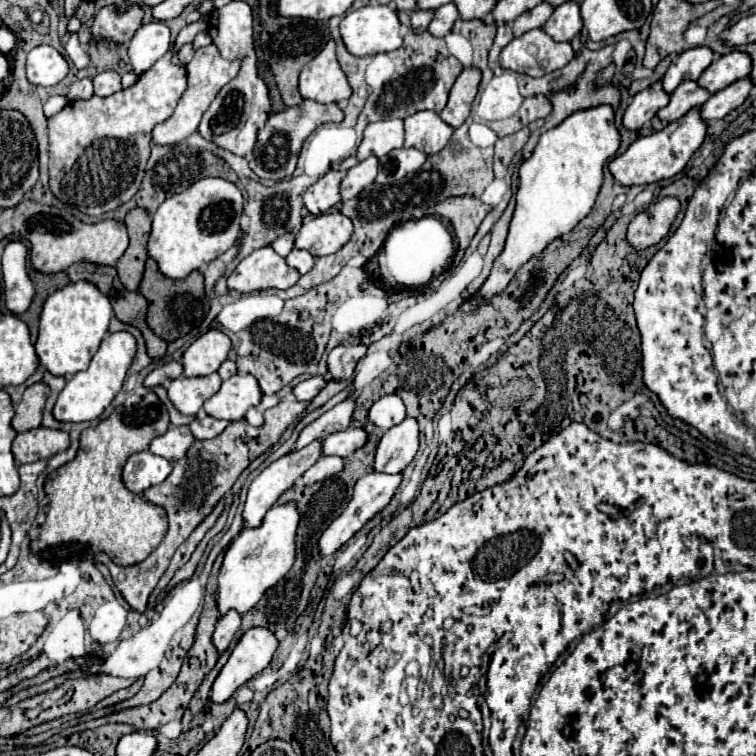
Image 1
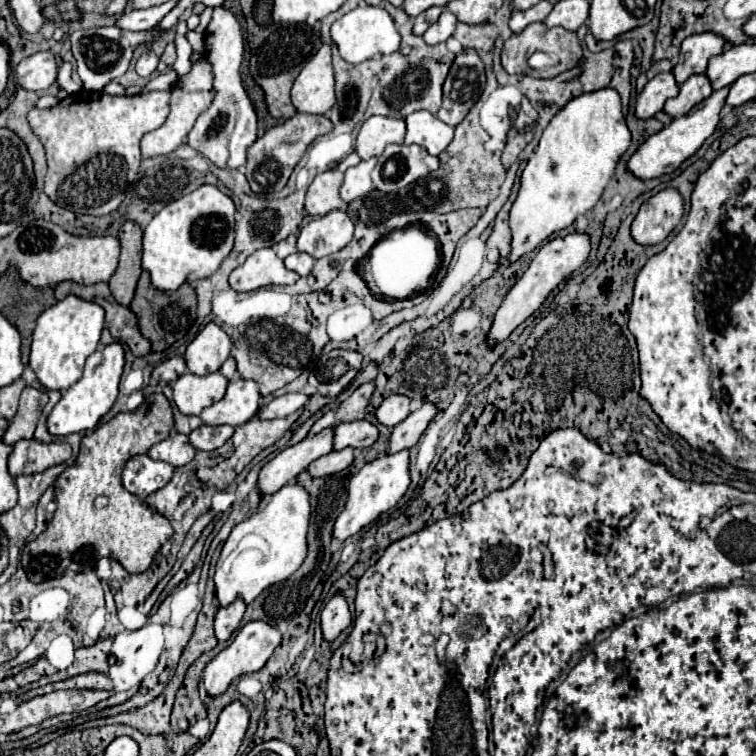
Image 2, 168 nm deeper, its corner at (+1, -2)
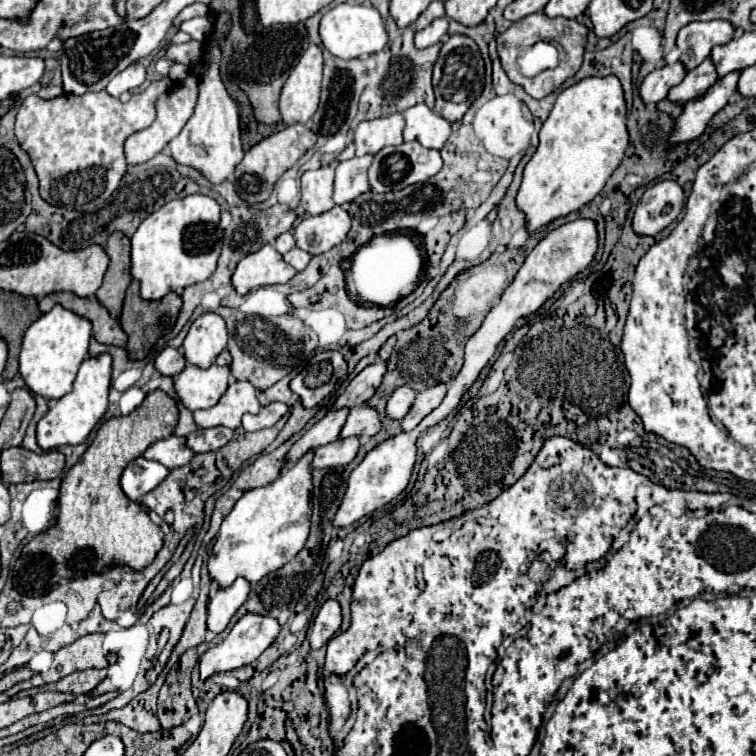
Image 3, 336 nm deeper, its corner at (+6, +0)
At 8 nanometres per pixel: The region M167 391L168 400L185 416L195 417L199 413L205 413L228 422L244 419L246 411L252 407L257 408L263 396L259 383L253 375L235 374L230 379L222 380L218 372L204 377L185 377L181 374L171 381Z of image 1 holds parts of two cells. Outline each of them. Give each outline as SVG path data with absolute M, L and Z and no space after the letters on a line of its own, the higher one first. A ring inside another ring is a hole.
M218 372L204 377L180 377L167 386L168 400L185 416L202 413L203 403L219 391L222 378Z
M235 374L222 380L219 391L203 403L202 413L228 422L244 419L246 411L258 407L263 392L253 375Z

